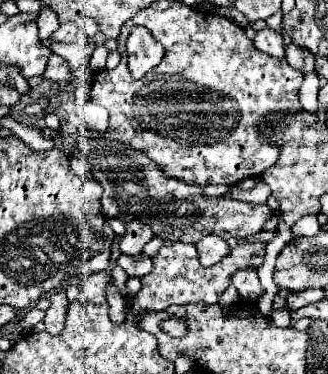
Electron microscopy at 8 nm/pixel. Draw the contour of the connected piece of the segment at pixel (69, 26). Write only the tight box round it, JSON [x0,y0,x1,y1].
[41,21,81,47]

